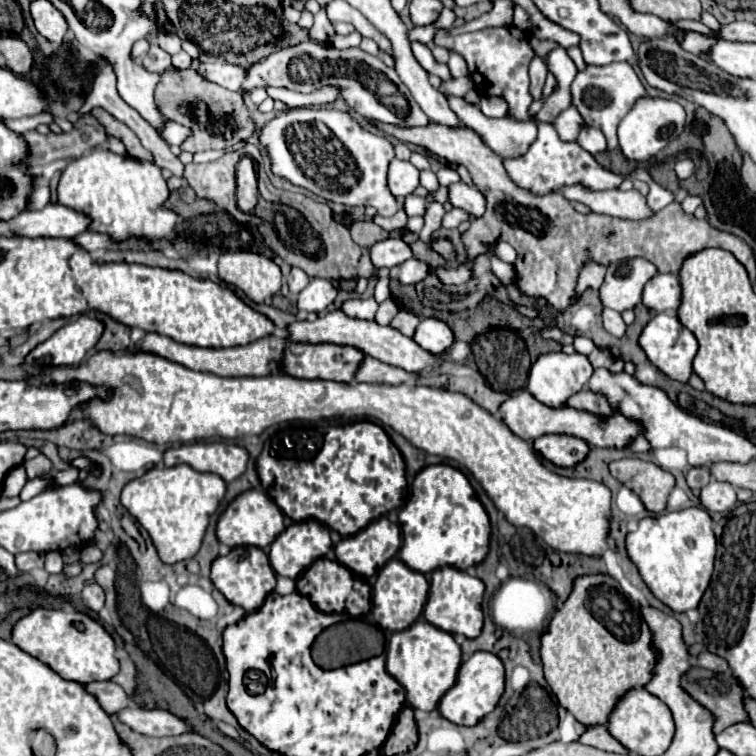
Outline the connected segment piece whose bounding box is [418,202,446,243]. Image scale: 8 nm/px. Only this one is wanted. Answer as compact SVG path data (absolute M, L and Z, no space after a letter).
M438 202L430 203L424 215L424 227L418 236L421 241L427 243L427 238L431 237L441 227L445 212L442 204Z

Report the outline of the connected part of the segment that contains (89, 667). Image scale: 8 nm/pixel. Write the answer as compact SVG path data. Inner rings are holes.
M34 609L30 615L16 621L12 629L12 643L18 645L24 653L46 663L62 679L76 681L80 685L108 681L120 669L118 659L114 657L114 639L98 621L74 609Z

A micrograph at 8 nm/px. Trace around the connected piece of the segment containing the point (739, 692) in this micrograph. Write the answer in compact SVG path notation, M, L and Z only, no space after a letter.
M690 667L682 675L682 689L714 715L714 733L720 733L732 723L748 721L742 705L746 693L730 671L716 673L702 667Z

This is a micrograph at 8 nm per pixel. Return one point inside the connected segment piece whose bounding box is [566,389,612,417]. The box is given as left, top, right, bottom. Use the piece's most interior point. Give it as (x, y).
(588, 400)

